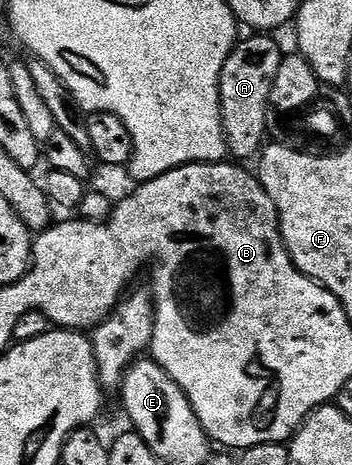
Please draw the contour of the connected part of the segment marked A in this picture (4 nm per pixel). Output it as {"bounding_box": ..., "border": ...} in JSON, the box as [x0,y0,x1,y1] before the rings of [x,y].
{"bounding_box":[220,34,282,157],"border":[[[248,34],[245,40],[243,37],[237,43],[222,66],[220,113],[224,137],[233,157],[255,157],[268,136],[270,90],[274,86],[274,77],[278,75],[278,66],[282,59],[282,51],[280,52],[279,46],[271,40],[272,38],[268,34]]]}

